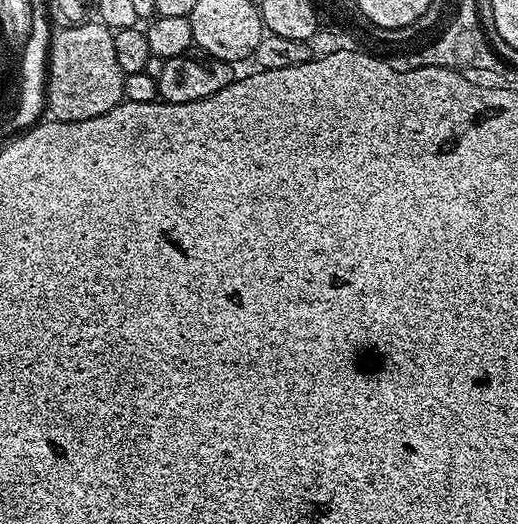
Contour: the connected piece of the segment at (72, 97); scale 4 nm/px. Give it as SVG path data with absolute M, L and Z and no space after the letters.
M87 20L85 25L68 25L59 28L53 34L50 43L50 52L48 54L48 113L55 121L83 121L84 119L96 119L96 115L104 115L108 111L112 111L112 107L121 105L125 91L125 79L127 74L122 72L120 67L120 59L116 59L116 43L114 42L114 34L107 29L105 25L99 23L97 20Z

